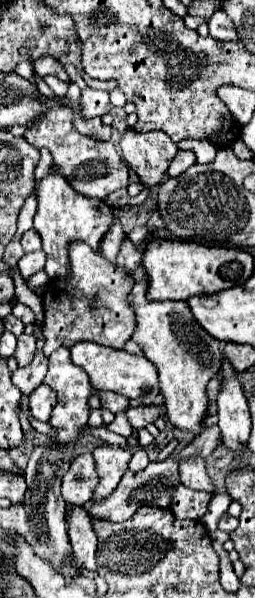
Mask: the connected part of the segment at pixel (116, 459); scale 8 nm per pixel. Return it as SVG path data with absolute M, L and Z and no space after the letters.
M98 446L92 454L96 462L96 472L100 478L94 490L94 500L102 500L102 496L108 496L118 486L122 472L126 472L128 468L132 452L120 446Z

